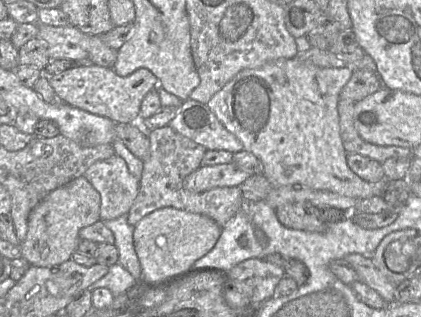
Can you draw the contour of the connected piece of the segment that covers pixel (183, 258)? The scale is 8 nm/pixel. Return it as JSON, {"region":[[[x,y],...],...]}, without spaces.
{"region":[[[163,207],[144,216],[133,231],[133,244],[141,267],[141,277],[155,281],[179,273],[207,254],[218,241],[222,227],[208,216],[174,207]]]}

